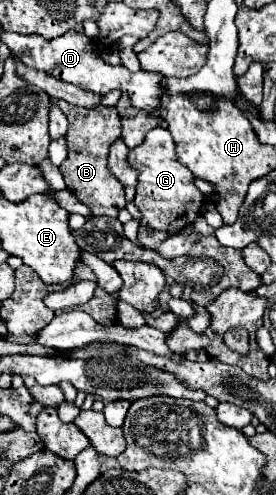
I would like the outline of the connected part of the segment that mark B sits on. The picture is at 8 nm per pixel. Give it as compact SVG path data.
M59 100L59 106L69 118L69 130L67 130L69 156L59 166L59 172L63 174L67 188L89 208L93 216L105 214L105 216L117 218L119 210L125 208L125 194L123 194L121 182L117 182L107 168L107 154L109 154L109 146L121 134L119 116L91 116L87 114L89 110L71 106L69 102L63 102L63 100Z

